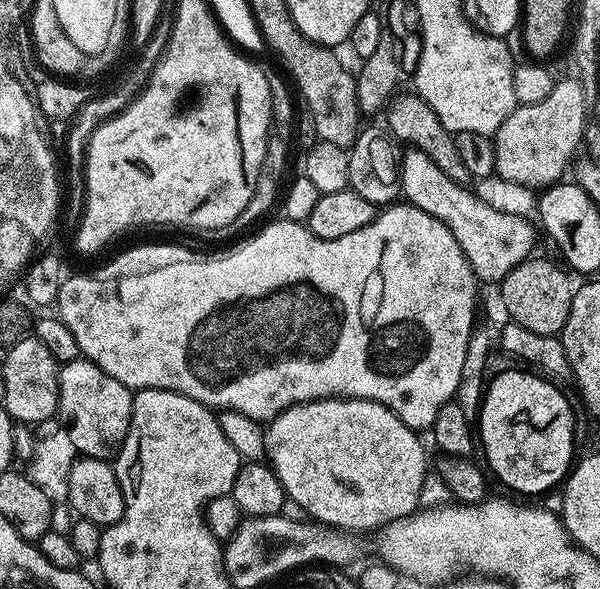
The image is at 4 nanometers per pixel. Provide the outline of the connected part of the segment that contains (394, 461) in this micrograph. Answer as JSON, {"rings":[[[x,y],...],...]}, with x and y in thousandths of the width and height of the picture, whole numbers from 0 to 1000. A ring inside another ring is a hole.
{"rings":[[[527,676],[523,683],[500,683],[495,689],[480,689],[467,703],[450,710],[438,730],[442,754],[442,778],[447,789],[455,793],[458,808],[475,830],[475,844],[483,854],[488,852],[502,866],[510,866],[520,885],[550,895],[558,900],[577,903],[597,903],[595,900],[633,902],[635,895],[648,886],[675,879],[697,864],[695,851],[702,846],[702,830],[708,825],[708,757],[700,750],[697,732],[687,730],[665,706],[658,706],[638,686],[620,683],[610,676]]]}

